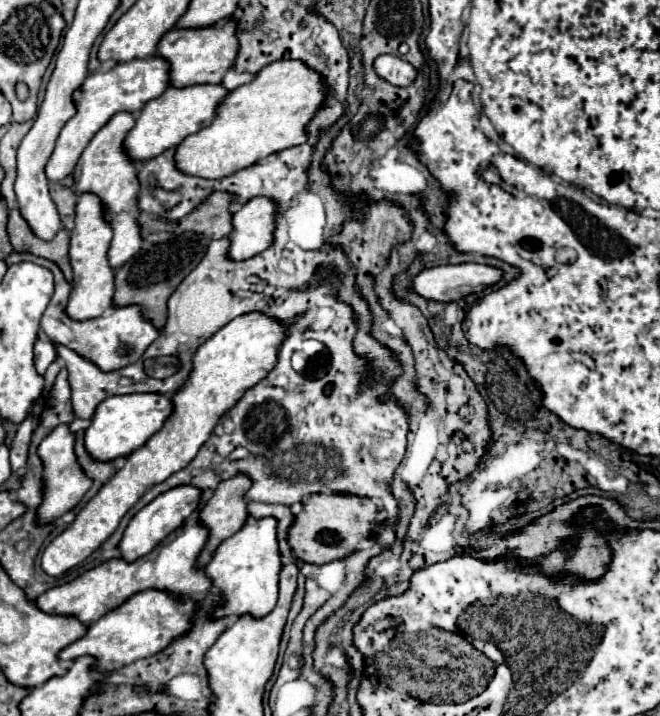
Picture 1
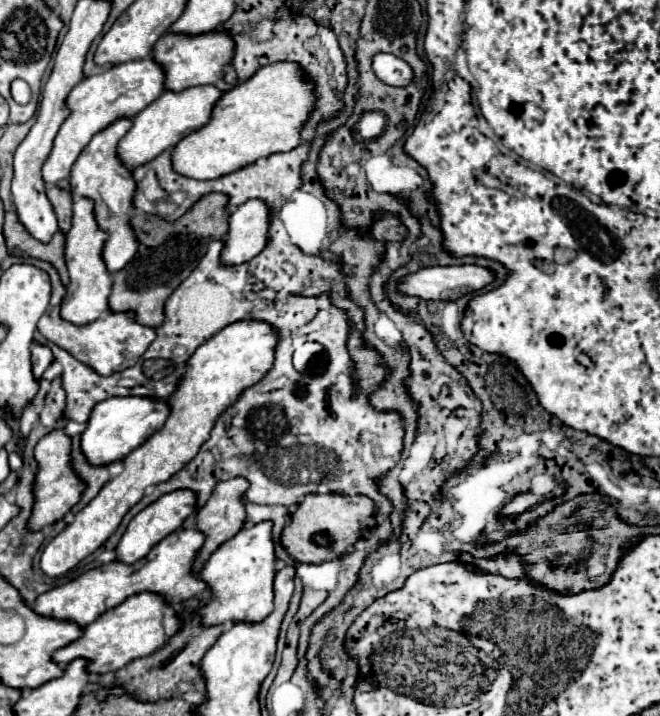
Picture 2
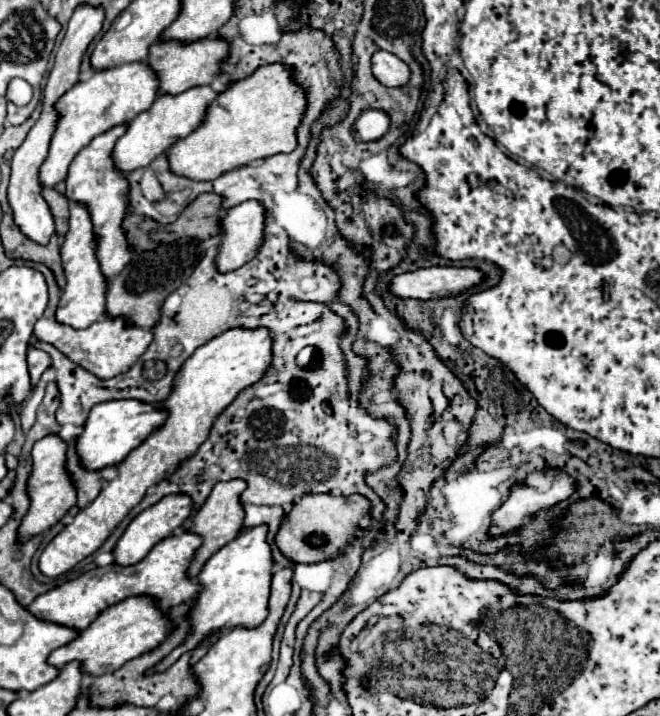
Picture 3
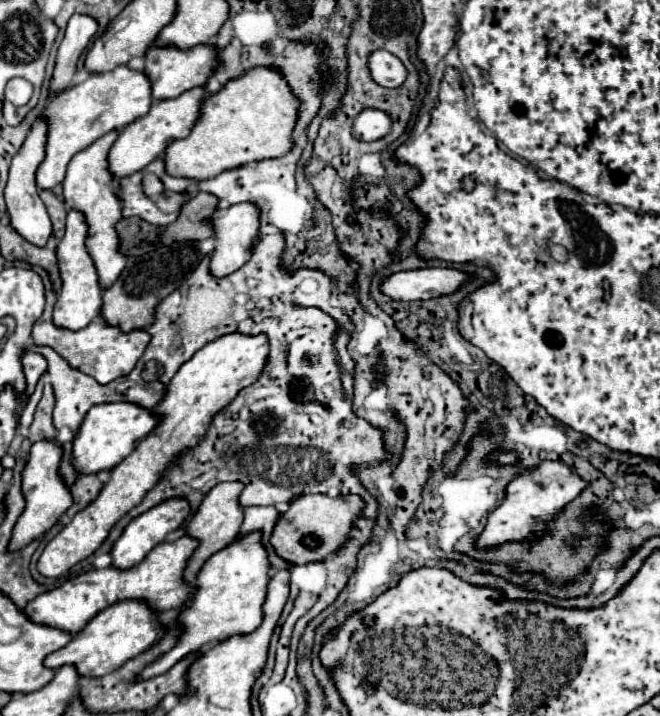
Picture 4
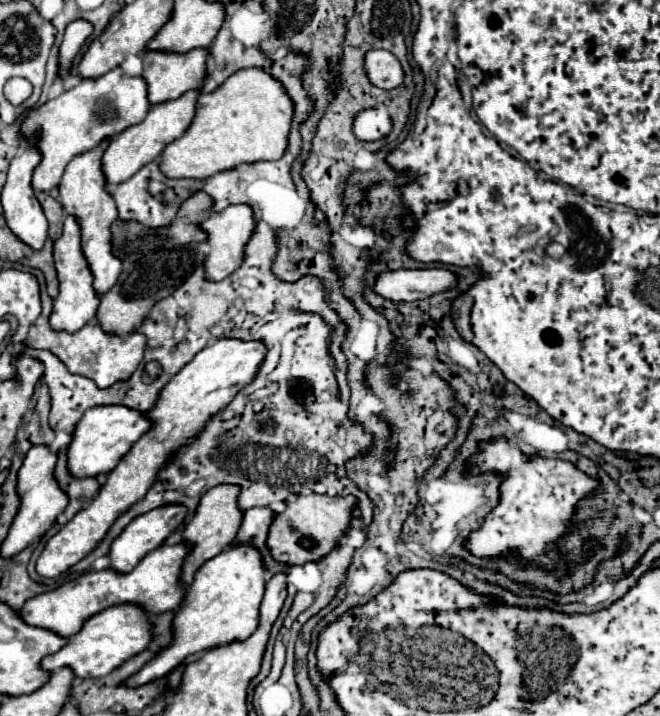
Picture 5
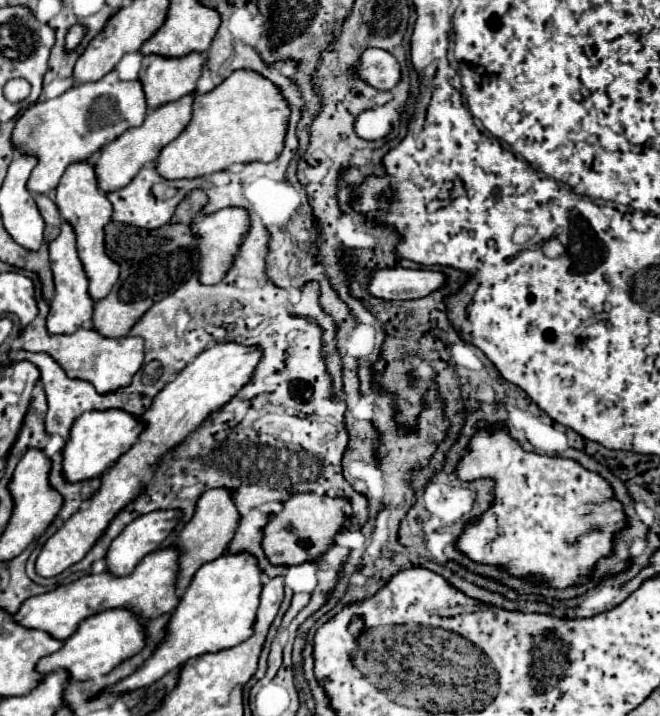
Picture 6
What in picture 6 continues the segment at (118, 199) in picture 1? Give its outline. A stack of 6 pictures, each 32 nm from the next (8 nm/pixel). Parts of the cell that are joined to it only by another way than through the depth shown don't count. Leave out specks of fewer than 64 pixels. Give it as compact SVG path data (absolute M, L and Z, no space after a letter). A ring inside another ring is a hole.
M90 162L72 164L72 168L68 168L56 188L56 206L64 222L68 222L74 230L76 252L88 278L88 296L94 302L102 300L118 280L118 264L104 254L104 226L112 218L112 206L108 204L108 198L96 188L96 174L92 172Z

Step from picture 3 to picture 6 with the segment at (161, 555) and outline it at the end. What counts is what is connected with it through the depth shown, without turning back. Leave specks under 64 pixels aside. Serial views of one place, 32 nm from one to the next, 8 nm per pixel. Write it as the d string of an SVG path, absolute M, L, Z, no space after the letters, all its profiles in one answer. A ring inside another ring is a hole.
M170 546L160 552L148 554L136 566L134 574L128 574L124 578L116 578L110 572L90 574L66 586L58 586L50 592L32 596L24 600L20 610L14 614L14 620L24 628L42 630L56 640L66 640L68 636L72 636L72 628L76 628L80 620L86 620L88 616L94 616L98 612L112 610L112 608L134 610L138 618L150 620L164 612L172 612L178 606L178 596L174 588L176 574L178 574L178 550Z

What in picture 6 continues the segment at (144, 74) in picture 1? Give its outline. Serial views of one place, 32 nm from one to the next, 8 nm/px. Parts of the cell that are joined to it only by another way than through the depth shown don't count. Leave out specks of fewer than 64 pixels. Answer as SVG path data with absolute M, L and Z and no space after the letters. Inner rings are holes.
M116 70L108 72L98 82L74 86L54 100L32 104L16 118L16 126L10 134L10 142L20 154L38 160L26 182L28 192L46 194L54 190L70 164L88 160L126 130L140 126L144 118L146 100L140 82L118 80Z

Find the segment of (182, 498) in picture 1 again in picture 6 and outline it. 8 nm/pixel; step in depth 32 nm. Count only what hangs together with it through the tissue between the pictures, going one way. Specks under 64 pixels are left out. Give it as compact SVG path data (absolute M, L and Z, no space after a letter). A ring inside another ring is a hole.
M156 510L156 512L144 514L144 516L138 516L136 520L132 520L124 528L124 532L120 536L116 536L116 540L112 540L112 544L106 552L108 572L114 576L128 576L146 554L154 552L156 546L164 542L164 538L174 530L178 520L180 520L180 512L176 512L176 510Z

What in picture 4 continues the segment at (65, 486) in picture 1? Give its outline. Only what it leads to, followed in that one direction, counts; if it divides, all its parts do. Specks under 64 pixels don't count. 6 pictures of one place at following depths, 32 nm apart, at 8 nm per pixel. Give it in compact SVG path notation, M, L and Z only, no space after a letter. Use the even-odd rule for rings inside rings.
M52 440L36 442L30 448L30 456L28 456L26 466L22 470L22 496L26 500L26 506L24 506L24 512L18 516L18 520L14 524L10 542L6 546L8 552L22 550L32 540L40 538L48 528L52 528L58 522L58 518L72 504L70 490L64 486L64 482L58 476L58 464L60 464L60 460L62 460L62 448L56 446Z

